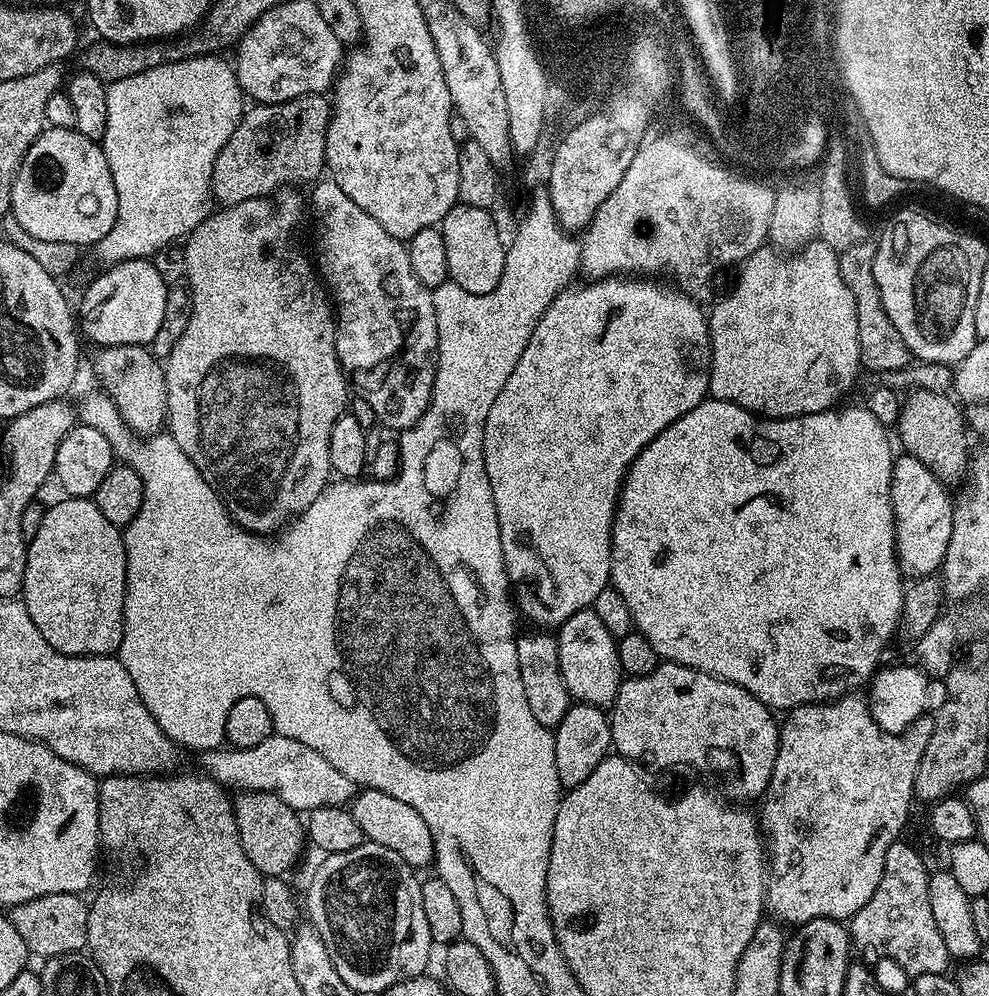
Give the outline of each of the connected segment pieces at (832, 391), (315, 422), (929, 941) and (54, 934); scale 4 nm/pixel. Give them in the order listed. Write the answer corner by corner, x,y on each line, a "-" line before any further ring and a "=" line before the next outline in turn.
813,238
799,251
784,254
781,260
776,260
777,253
771,247
759,248
753,256
743,261
739,269
740,281
732,288
729,296
724,296
712,312
707,313
708,337
712,343
712,373
708,383
708,391
717,400
725,400
731,404
742,406
753,414
763,414
768,418
783,418
785,416
805,416
815,412
824,412
827,408
841,403
840,395
856,380
856,375
862,372
860,362
860,343
858,342
858,310
854,310
854,294
850,294
850,286
842,278
840,256
838,252
819,238
=
280,190
273,196
260,196
256,200
247,200
246,202
238,202
237,204
221,207
219,210
216,210
220,212
213,211
209,214
183,241
184,272
188,275
186,287
192,294
192,313
190,314
190,322
186,322
186,331
182,333
182,338
178,338
178,343
174,345
174,350
170,350
170,354
163,361
164,377
166,378
166,398
168,399
168,415
166,417
167,431
174,438
174,442
178,442
178,446
182,446
182,454
186,454
196,463
198,470
204,476
204,481
227,497
228,513
232,515
233,520
235,520
240,527
245,528
247,532
255,532
257,536
263,537
267,537
269,534
279,533
281,529
291,524
296,517
301,516
301,514
313,504
318,498
318,494
322,494
324,488
329,487
330,480
328,480
328,476
331,477
333,475
332,463
330,462
330,430
334,430
334,422
338,422
338,418
345,415
347,408
344,407
348,404
348,392
350,393
349,377
346,375
344,369
340,367
340,362
336,357
336,318
333,305
330,303
329,297
326,295
325,289
322,287
321,281
314,271
313,261
309,259
309,257
307,260
307,258
296,249
296,244
292,241
292,235
296,232
296,223
300,220
300,196
296,192
288,191
292,190
=
897,842
886,850
882,882
878,882
878,890
874,890
874,898
858,910
850,921
850,936
857,945
864,948
884,948
884,952
900,968
909,972
909,977
915,978
922,974
944,974
949,971
950,957
946,950
946,942
942,942
942,934
938,934
938,925
934,923
934,914
930,911
930,886
928,878
930,868
924,865
924,860
905,842
=
63,892
46,894
30,902
13,904
10,908
12,931
18,933
22,942
26,942
33,957
47,958
71,952
84,952
88,942
86,922
89,905
83,904
80,900
83,899
75,892

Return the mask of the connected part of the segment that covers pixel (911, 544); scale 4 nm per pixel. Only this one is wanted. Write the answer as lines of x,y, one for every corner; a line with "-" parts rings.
907,454
895,457
892,465
892,485
890,486
890,498
892,509
896,519
896,563
899,564
901,573
908,578
930,576
941,571
946,554
946,546
950,542
950,530
952,529
953,497
948,497
945,481
939,480
936,475
918,458

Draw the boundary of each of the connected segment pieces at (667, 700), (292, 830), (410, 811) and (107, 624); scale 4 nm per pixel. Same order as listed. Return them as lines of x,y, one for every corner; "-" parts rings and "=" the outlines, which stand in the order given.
662,662
650,674
633,676
621,683
616,701
610,706
612,748
625,760
637,765
676,768
681,764
684,768
692,767
700,772
709,772
714,779
720,780
719,791
729,801
759,801
772,782
772,771
780,745
780,724
772,716
775,716
773,709
766,707
742,686
705,672
696,672
681,664
=
240,792
234,800
234,811
238,822
238,834
246,858
254,862
261,876
287,877
292,863
300,856
306,845
306,824
301,813
295,812
282,798
269,792
=
365,788
351,801
350,811
354,822
363,830
365,837
378,846
386,846
386,850
394,850
402,862
406,862
414,870
421,870
433,863
436,858
434,838
430,838
430,826
422,822
422,814
414,810
414,806
406,806
406,802
398,802
398,798
390,798
390,794
382,794
382,790
=
63,498
56,505
45,507
42,526
28,540
28,557
26,558
26,574
24,575
24,590
22,599
34,626
42,633
42,638
54,650
58,650
67,656
110,656
119,649
124,633
124,595
126,594
126,550
124,549
124,538
121,529
112,524
98,510
95,499
92,498

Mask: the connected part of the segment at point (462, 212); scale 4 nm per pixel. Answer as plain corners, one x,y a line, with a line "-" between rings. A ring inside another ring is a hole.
457,202
438,226
446,242
448,280
470,290
470,294
490,294
502,278
506,240
500,237
500,228
491,215
489,209

